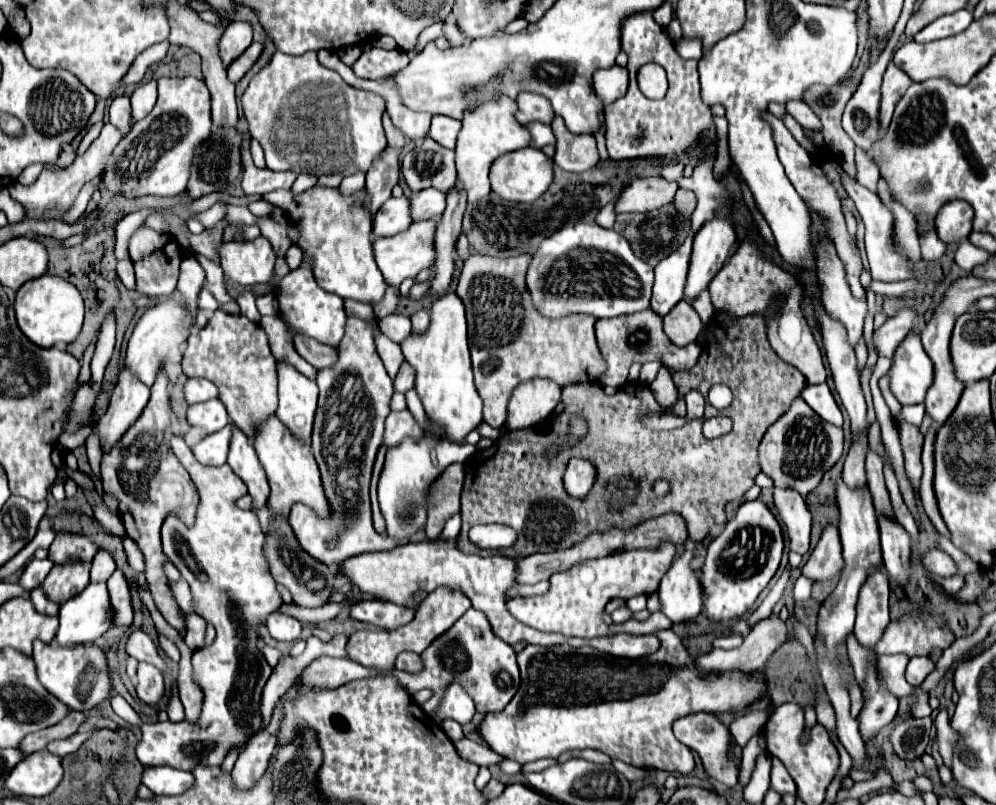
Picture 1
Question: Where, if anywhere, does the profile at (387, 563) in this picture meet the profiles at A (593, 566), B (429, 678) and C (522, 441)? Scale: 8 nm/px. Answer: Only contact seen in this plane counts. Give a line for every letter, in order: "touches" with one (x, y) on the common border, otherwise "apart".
A: touches (531, 626)
B: touches (492, 627)
C: touches (483, 556)

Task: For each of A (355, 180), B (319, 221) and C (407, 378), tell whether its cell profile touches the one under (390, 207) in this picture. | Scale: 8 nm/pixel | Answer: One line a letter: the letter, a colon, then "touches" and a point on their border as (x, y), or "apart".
A: apart
B: touches (371, 227)
C: apart

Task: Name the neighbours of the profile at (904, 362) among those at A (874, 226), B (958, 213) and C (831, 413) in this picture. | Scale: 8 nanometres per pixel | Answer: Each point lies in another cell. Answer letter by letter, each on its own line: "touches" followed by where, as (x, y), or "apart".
A: apart
B: apart
C: apart

